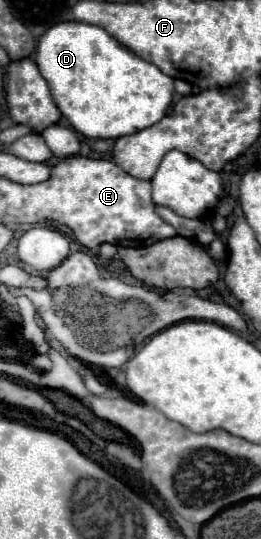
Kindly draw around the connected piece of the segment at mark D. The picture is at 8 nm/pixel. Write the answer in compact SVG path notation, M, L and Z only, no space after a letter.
M59 22L51 26L37 44L35 64L39 66L41 76L47 80L53 102L61 110L61 114L69 120L69 124L87 138L121 138L145 130L157 124L171 100L173 100L173 78L163 74L151 62L145 62L129 48L121 46L113 36L109 36L103 28L83 22Z

